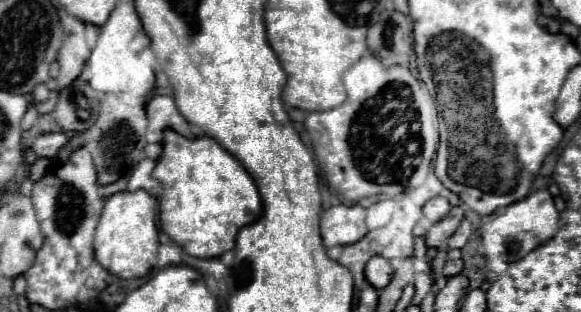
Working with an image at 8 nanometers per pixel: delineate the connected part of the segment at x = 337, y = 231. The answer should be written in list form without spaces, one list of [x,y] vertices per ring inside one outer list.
[[[338,204],[322,212],[320,218],[320,232],[322,242],[326,248],[336,244],[352,244],[360,240],[368,228],[364,224],[366,210],[360,204]]]

